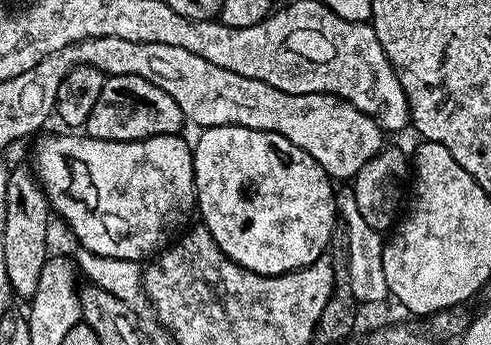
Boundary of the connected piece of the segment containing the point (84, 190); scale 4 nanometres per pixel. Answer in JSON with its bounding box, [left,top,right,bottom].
[34,133,196,261]

